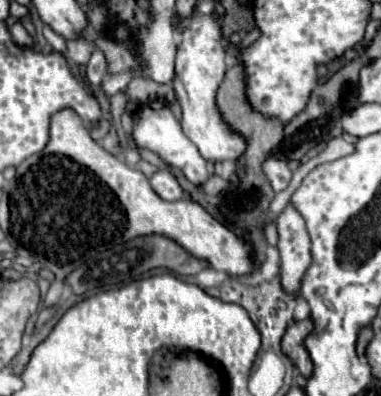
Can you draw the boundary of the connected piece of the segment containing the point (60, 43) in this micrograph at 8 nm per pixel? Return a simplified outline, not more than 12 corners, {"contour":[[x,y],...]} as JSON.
{"contour":[[43,25],[43,37],[55,51],[65,53],[65,39],[49,25]]}

